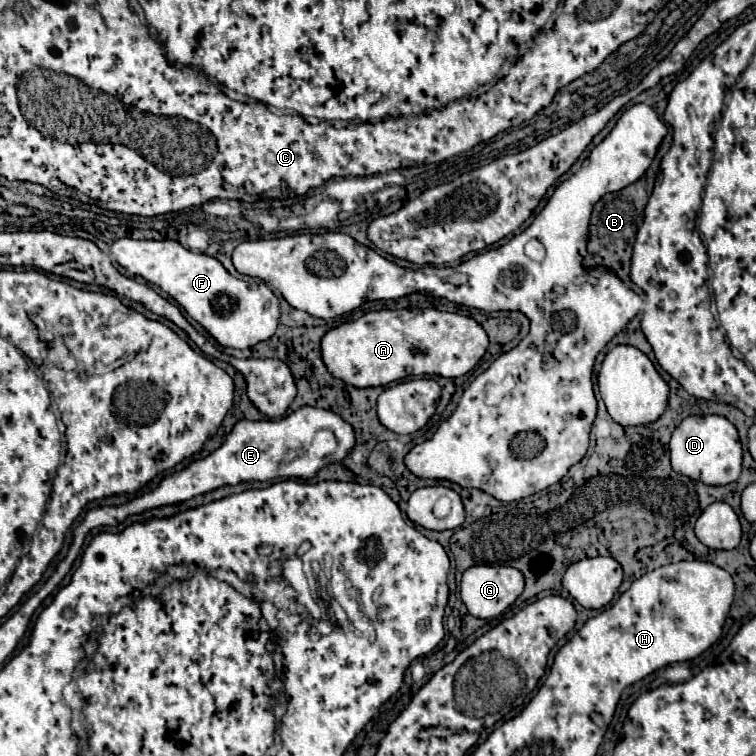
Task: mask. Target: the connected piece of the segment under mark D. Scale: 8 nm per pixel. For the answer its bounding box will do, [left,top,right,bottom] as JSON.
[669,416,741,486]

